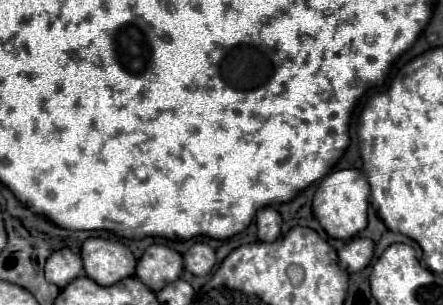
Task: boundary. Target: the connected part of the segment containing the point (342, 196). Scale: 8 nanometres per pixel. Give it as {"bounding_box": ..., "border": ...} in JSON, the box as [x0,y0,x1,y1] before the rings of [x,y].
{"bounding_box":[312,170,368,240],"border":[[[338,170],[338,172],[330,172],[326,174],[314,194],[312,200],[312,210],[316,220],[320,222],[320,226],[338,240],[350,240],[356,234],[360,234],[366,224],[368,224],[368,180],[364,178],[364,174],[360,170]]]}

